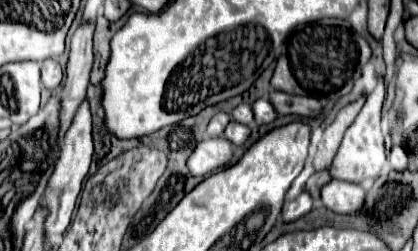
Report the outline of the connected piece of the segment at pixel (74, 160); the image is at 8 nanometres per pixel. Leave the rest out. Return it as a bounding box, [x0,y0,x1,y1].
[43,100,93,234]

